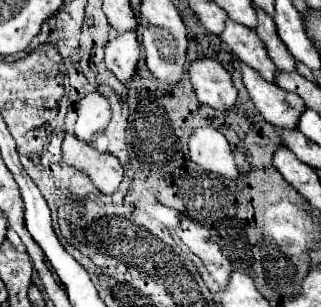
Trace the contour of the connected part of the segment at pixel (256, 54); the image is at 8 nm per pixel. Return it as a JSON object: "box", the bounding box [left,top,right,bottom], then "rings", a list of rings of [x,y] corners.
{"box":[221,20,277,84],"rings":[[[229,20],[225,26],[225,32],[221,34],[221,40],[237,54],[241,62],[257,70],[267,82],[275,84],[277,66],[273,64],[265,46],[261,44],[261,38],[253,30]]]}

